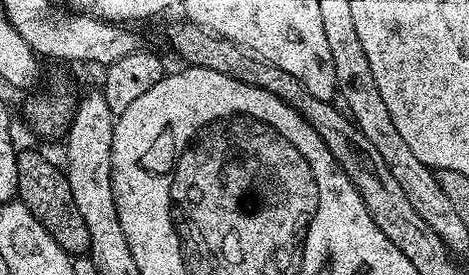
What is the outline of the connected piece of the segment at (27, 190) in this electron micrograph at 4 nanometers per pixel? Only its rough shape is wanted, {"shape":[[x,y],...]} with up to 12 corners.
{"shape":[[39,151],[16,154],[18,202],[69,256],[90,252],[73,189]]}

